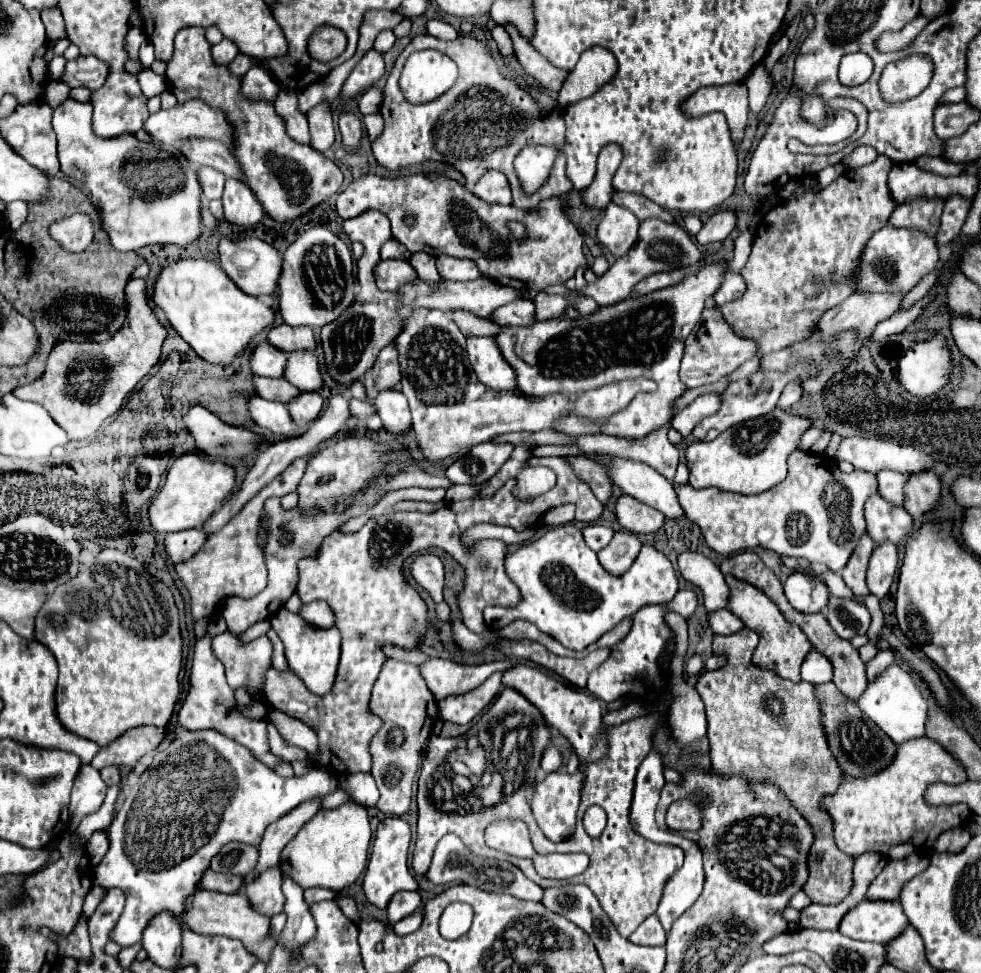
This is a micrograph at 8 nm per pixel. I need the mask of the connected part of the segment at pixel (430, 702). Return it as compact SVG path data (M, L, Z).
M388 658L374 684L368 710L370 714L378 716L384 722L368 746L370 756L372 756L370 774L374 776L378 790L380 790L380 800L376 808L384 814L400 816L410 806L412 780L418 770L418 760L422 756L430 730L434 722L438 720L436 700L432 692L428 690L424 678L420 676L416 664L406 664L406 662Z

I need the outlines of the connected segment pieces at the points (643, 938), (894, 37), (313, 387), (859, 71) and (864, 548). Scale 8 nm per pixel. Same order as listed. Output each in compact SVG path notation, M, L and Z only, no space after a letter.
M652 914L630 934L630 940L642 946L662 946L666 942L666 932L658 918Z
M916 16L912 22L908 22L900 32L884 32L878 42L880 42L880 50L900 50L906 48L920 32L922 28L928 24L928 20L924 16Z
M294 350L288 352L288 364L284 368L284 378L302 392L316 392L322 386L322 378L318 372L318 360L314 352Z
M854 52L840 62L840 82L846 86L856 86L868 80L874 70L874 62L866 52Z
M866 534L864 540L860 540L860 548L852 554L852 560L848 560L848 564L840 572L846 586L852 590L854 596L866 598L870 594L870 590L866 586L866 570L868 570L868 562L870 562L870 556L872 556L874 548L876 548L876 544Z

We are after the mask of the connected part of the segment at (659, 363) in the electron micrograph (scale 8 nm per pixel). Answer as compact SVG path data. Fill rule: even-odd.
M712 262L680 284L626 298L618 304L600 306L596 312L578 318L550 318L532 326L502 328L496 342L516 372L518 390L528 396L546 396L548 392L574 394L624 378L648 378L658 384L656 392L639 392L629 407L612 416L604 428L588 428L580 420L564 420L560 432L566 434L612 434L642 438L672 418L670 402L684 394L686 386L678 382L678 368L684 352L684 340L700 320L706 298L712 296L726 276L724 262Z

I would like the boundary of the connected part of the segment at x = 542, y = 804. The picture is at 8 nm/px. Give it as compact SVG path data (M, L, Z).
M564 770L546 774L544 780L534 784L534 794L532 794L530 806L532 806L538 826L552 842L562 842L568 836L572 836L574 826L576 826L576 812L578 812L578 804L580 804L580 788L582 788L582 774L576 772L572 776L572 774L566 774Z

